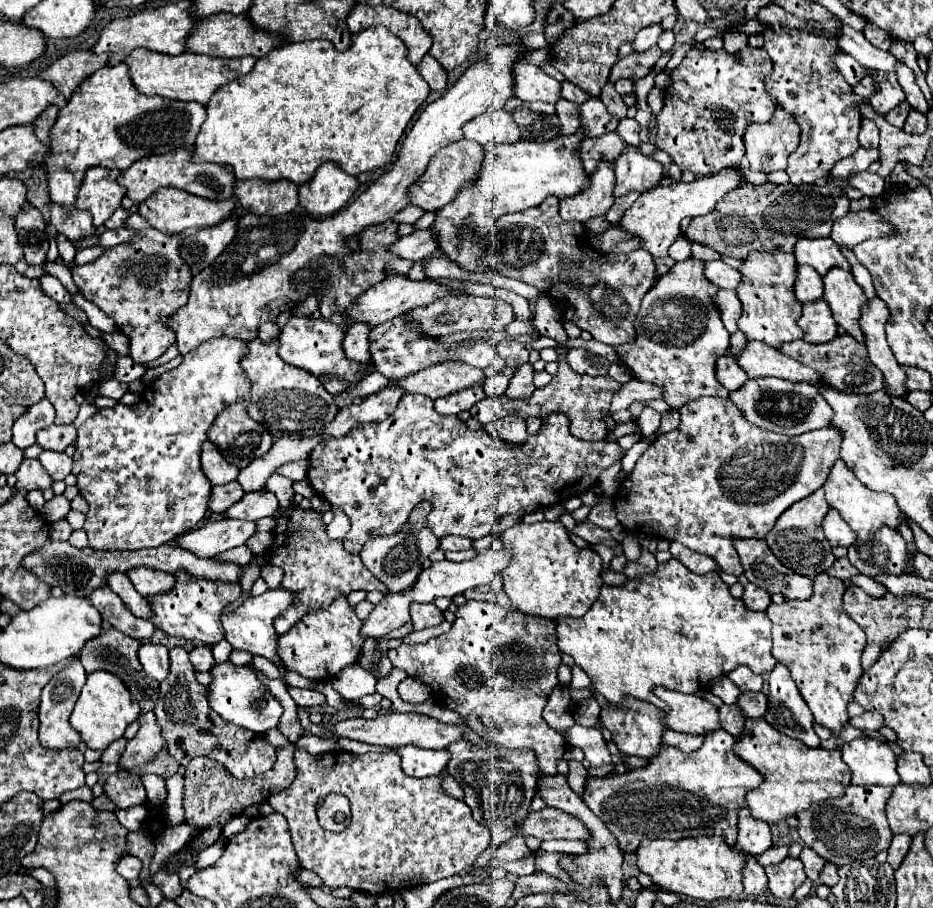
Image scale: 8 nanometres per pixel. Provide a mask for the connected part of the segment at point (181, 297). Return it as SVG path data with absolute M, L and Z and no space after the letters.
M146 226L128 242L106 248L96 260L72 268L74 284L84 298L94 302L116 322L118 330L130 338L130 356L138 364L148 364L160 358L166 348L174 344L174 334L166 328L162 318L184 306L192 280L192 272L180 258L178 246L178 234L164 234Z

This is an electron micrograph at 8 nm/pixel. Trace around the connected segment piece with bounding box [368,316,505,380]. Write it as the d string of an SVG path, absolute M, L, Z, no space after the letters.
M404 316L386 322L384 326L376 326L368 334L370 340L370 354L372 354L372 364L374 370L378 370L386 378L404 378L410 374L416 374L424 370L426 366L432 366L436 362L446 362L446 360L460 360L468 362L470 366L476 368L493 368L499 372L505 366L505 362L496 354L494 346L490 342L476 342L476 344L436 344L432 338L424 338L420 330L416 330L416 324Z

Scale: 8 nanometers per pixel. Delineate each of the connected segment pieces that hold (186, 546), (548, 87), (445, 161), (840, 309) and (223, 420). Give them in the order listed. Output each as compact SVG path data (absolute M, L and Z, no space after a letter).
M218 520L206 522L198 530L178 536L176 542L182 550L188 550L198 558L212 558L220 552L242 546L254 532L256 532L254 522Z
M516 62L512 66L514 74L514 96L524 104L530 102L550 102L560 100L560 82L550 78L540 66L528 62Z
M458 140L450 146L446 146L444 150L438 150L430 158L430 164L428 164L426 172L420 176L420 180L408 190L410 204L422 208L424 212L438 210L438 208L446 206L448 202L452 202L456 198L460 186L464 186L466 182L476 178L482 160L484 160L484 148L480 144L468 142L468 140Z
M834 266L828 270L828 274L822 276L822 280L824 280L822 300L828 302L836 324L842 326L854 340L864 342L858 318L860 318L860 306L864 306L866 296L860 290L860 286L856 286L852 274L848 270Z
M238 400L232 406L228 406L224 412L220 412L214 420L214 424L208 430L208 440L220 450L220 454L234 464L236 468L244 468L248 466L248 462L252 462L252 458L258 458L260 454L266 454L272 448L272 436L268 430L264 430L264 426L260 426L258 422L254 422L252 418L248 418L246 414L246 402Z

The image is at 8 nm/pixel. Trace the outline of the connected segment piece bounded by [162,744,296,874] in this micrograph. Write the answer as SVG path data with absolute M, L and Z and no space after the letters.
M286 744L282 748L278 748L278 758L272 770L268 770L262 776L256 778L248 778L248 780L238 780L232 778L232 774L228 774L228 770L206 756L198 756L192 758L190 764L186 766L186 774L184 774L184 810L186 810L186 824L190 824L192 830L192 838L188 842L186 848L182 848L180 852L172 854L166 862L164 862L164 870L178 874L182 866L194 866L198 860L200 850L212 846L220 834L222 828L234 818L240 816L244 812L244 808L252 806L252 804L262 804L266 802L272 794L278 794L282 790L286 790L288 784L292 784L292 778L296 778L296 768L292 762L292 754L294 754L294 746Z

